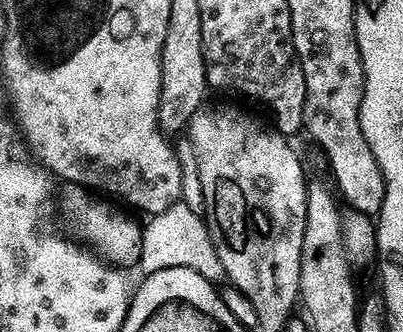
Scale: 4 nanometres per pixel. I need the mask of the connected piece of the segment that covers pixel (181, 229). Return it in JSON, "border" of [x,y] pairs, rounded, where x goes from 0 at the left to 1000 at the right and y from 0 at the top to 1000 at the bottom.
{"border":[[[437,602],[427,617],[385,642],[367,663],[367,675],[362,753],[355,756],[355,780],[345,801],[355,822],[424,798],[471,798],[474,807],[494,810],[516,840],[543,846],[553,834],[558,813],[551,789],[536,771],[533,741],[524,729],[509,666],[489,636]]]}

